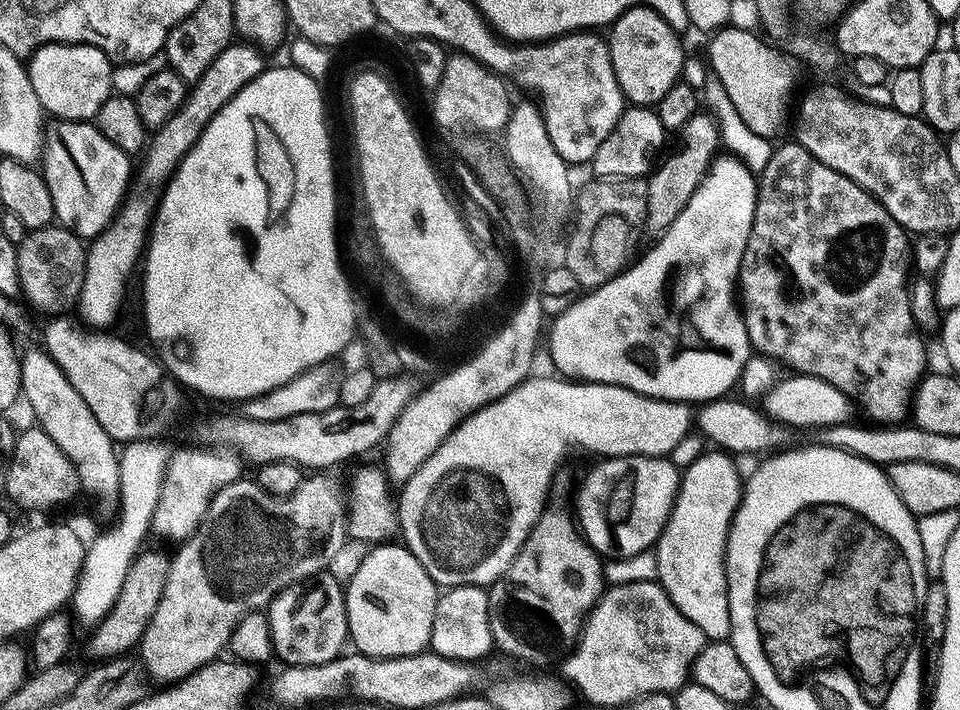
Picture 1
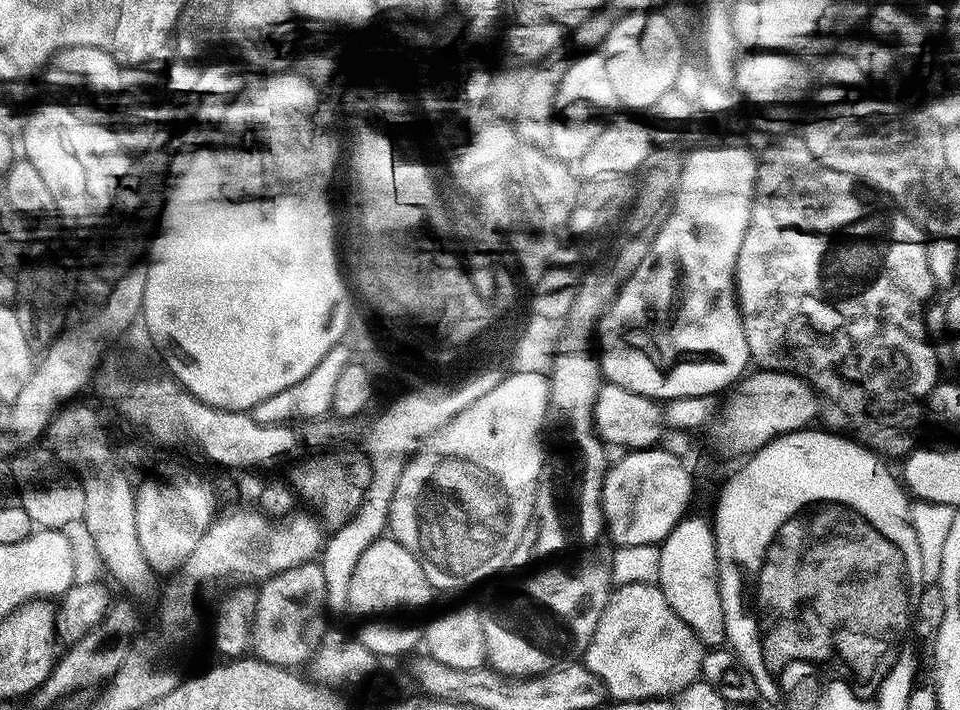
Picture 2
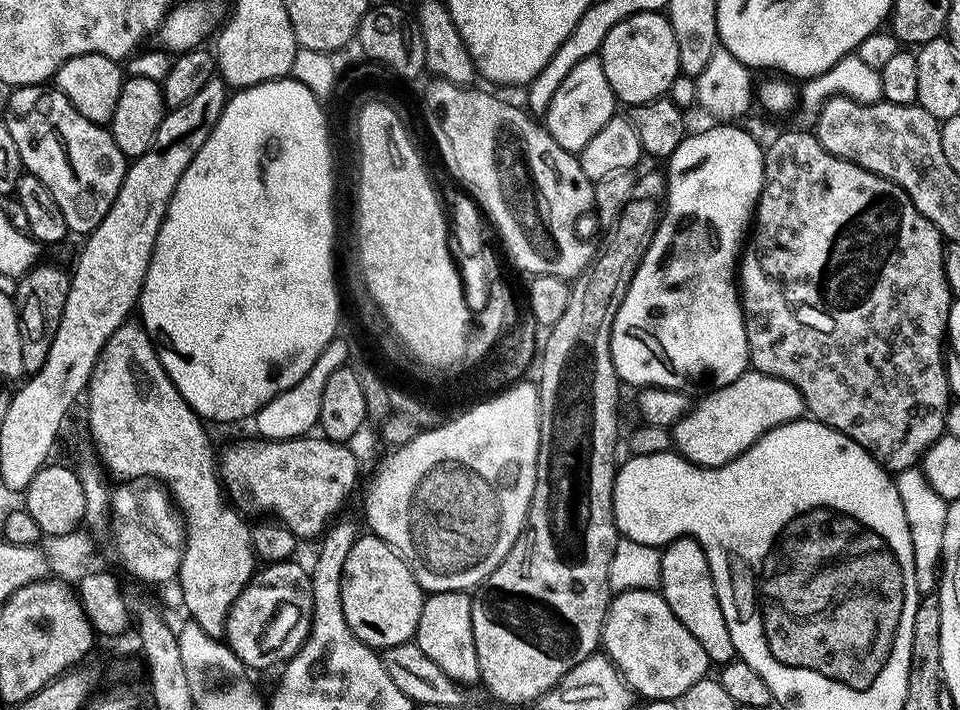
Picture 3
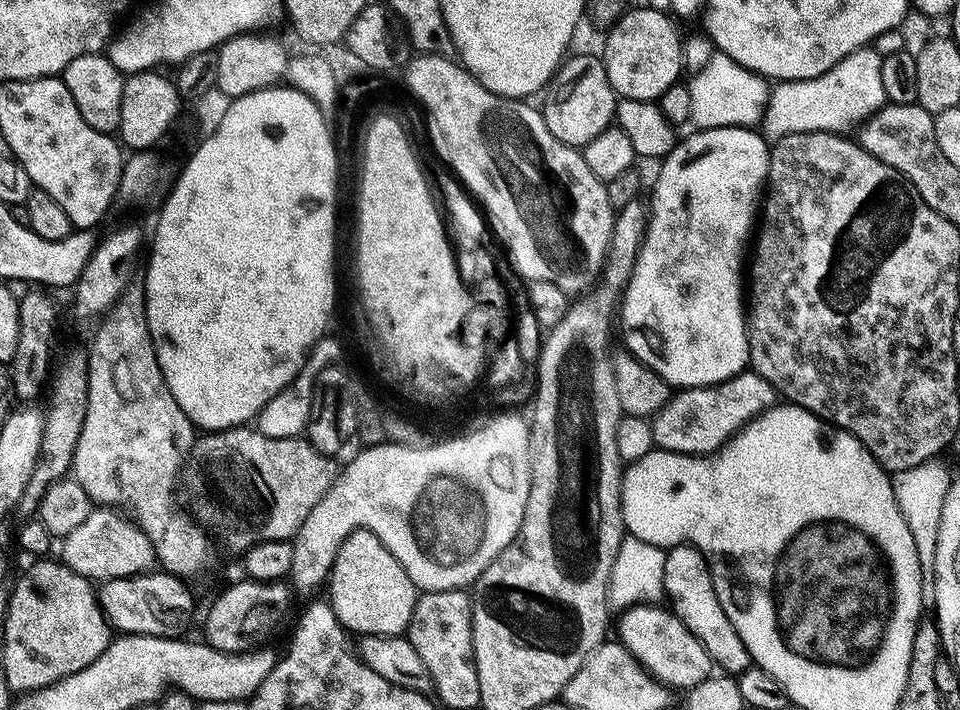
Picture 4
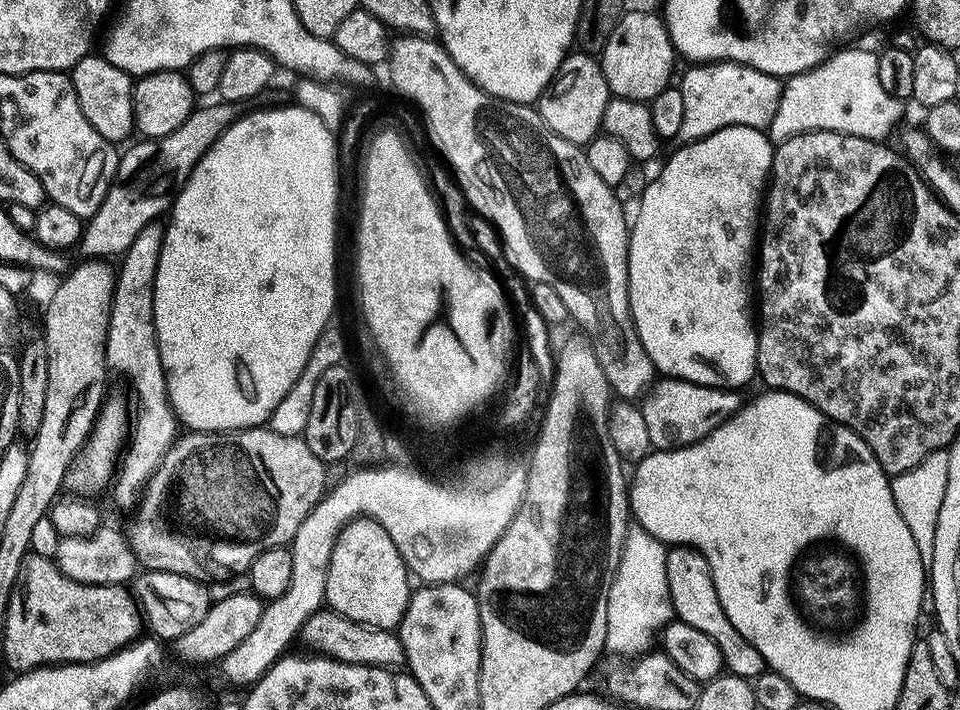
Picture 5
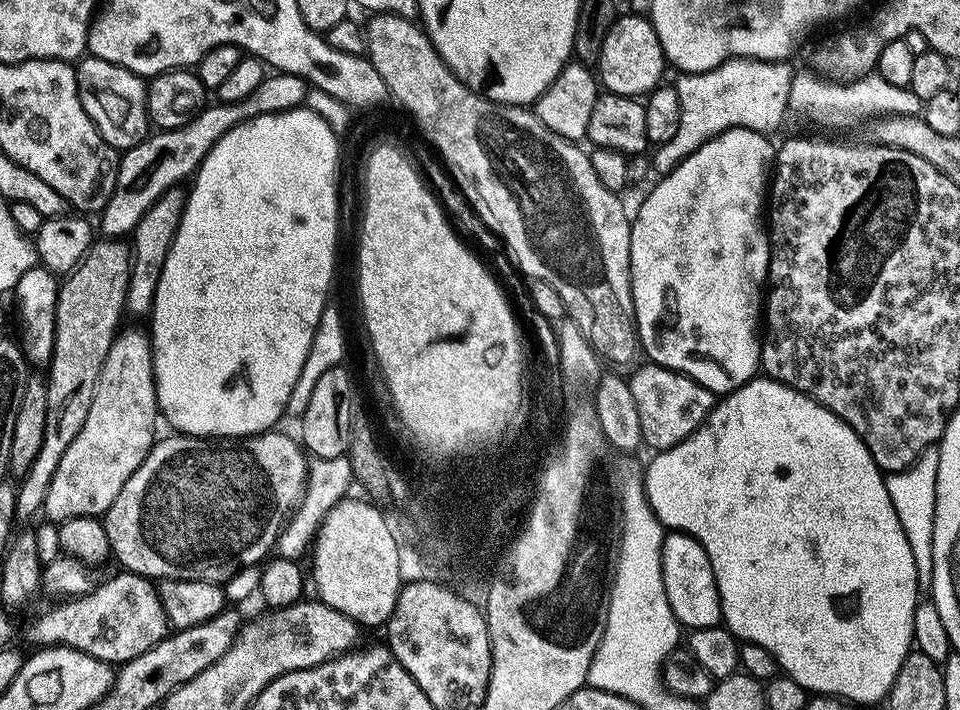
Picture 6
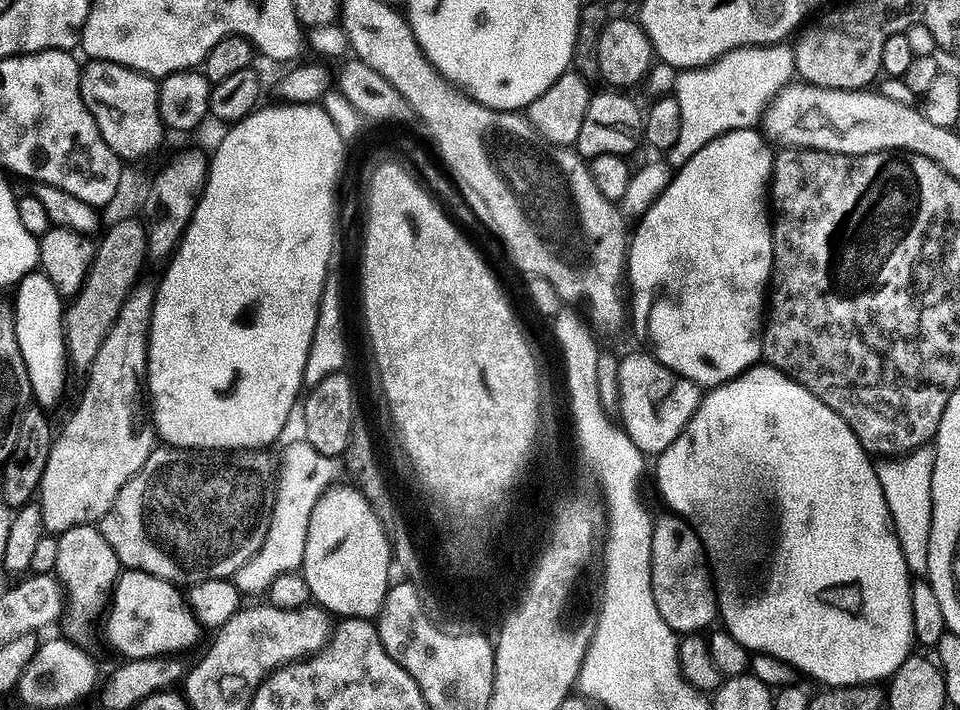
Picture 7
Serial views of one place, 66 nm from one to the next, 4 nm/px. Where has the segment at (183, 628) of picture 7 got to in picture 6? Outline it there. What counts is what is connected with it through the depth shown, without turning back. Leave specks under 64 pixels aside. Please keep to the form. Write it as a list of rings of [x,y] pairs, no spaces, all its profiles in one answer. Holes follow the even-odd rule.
[[[119,575],[113,580],[106,581],[101,588],[99,585],[87,596],[57,603],[60,604],[57,608],[42,613],[28,628],[28,640],[32,644],[36,644],[32,646],[40,650],[44,648],[73,648],[90,658],[98,658],[113,666],[126,665],[134,658],[142,658],[142,654],[154,650],[154,646],[161,644],[170,635],[168,615],[164,613],[157,585],[142,576]]]

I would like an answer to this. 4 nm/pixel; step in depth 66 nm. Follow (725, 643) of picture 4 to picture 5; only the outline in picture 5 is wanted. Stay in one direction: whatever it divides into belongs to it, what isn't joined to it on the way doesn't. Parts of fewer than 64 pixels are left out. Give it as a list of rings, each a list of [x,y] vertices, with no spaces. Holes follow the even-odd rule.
[[[673,547],[668,554],[668,581],[672,607],[679,623],[694,626],[694,630],[702,630],[706,638],[714,638],[718,650],[722,650],[725,669],[731,675],[755,682],[760,675],[769,671],[762,654],[758,654],[758,650],[754,650],[754,646],[750,646],[750,642],[746,642],[746,638],[742,638],[742,634],[734,630],[730,618],[726,618],[726,610],[722,610],[722,602],[718,602],[718,590],[714,586],[710,566],[701,552],[697,552],[695,548]]]

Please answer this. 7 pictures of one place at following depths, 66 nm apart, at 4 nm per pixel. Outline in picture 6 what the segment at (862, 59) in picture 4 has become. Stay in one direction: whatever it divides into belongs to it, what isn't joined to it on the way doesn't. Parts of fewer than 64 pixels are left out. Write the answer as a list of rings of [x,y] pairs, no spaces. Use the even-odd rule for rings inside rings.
[[[807,70],[797,73],[794,77],[790,110],[802,116],[812,116],[824,122],[836,118],[842,122],[848,120],[874,120],[885,116],[921,117],[924,112],[924,102],[909,88],[892,86],[878,72],[864,76],[851,82],[830,81]]]

